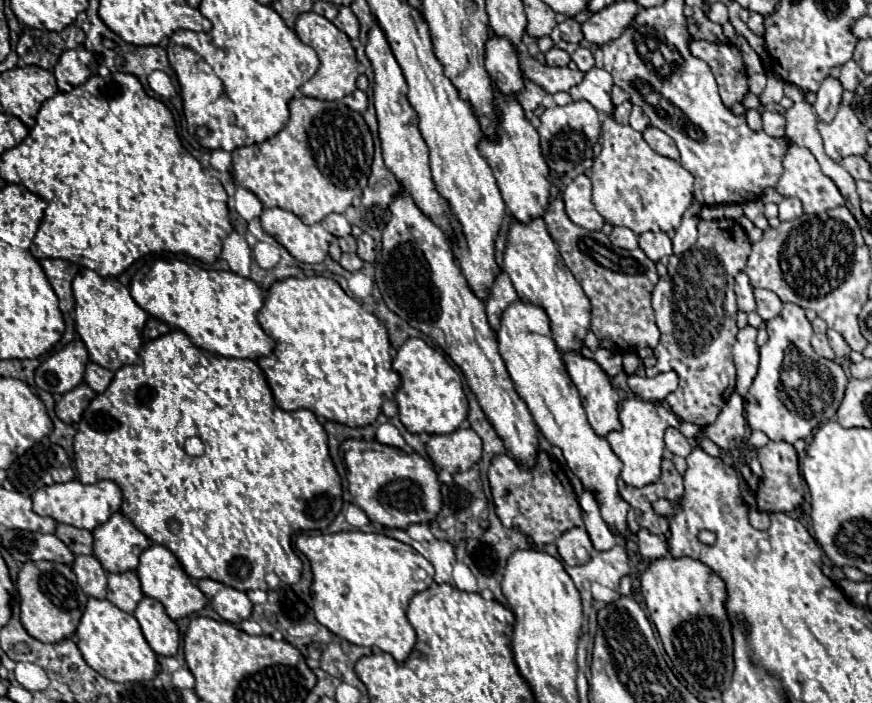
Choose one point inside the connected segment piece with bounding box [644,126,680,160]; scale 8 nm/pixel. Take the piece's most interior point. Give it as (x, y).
(659, 142)

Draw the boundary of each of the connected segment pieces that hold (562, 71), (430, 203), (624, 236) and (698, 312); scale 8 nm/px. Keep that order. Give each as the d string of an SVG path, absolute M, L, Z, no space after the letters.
M518 52L518 62L520 62L522 76L526 80L538 84L540 88L544 88L548 94L556 94L560 90L568 92L584 76L580 70L570 70L570 68L558 68L558 66L540 64L528 52Z
M376 22L368 30L366 56L372 62L372 70L374 70L374 108L378 118L378 136L382 142L384 162L394 172L394 176L404 186L404 190L414 198L418 208L428 218L432 218L436 226L444 230L444 218L440 218L440 210L444 210L444 206L440 206L440 194L436 194L436 186L432 186L432 174L428 170L428 146L418 128L418 114L406 98L408 84L390 50L390 44L382 28Z
M616 226L616 228L612 230L612 234L610 234L610 242L612 242L614 246L618 246L618 248L626 248L626 250L634 250L634 248L638 248L638 236L636 236L632 230L628 230L628 228L620 228L620 226Z
M700 220L698 222L698 242L680 256L670 256L668 276L672 288L656 288L652 292L652 308L656 312L656 324L660 328L660 342L654 348L656 364L646 368L646 376L656 376L660 372L674 370L678 374L678 388L670 392L664 402L668 408L684 422L698 426L708 426L720 414L726 398L736 388L736 368L732 362L732 344L738 334L736 326L736 296L734 296L734 274L746 266L750 254L750 244L742 226L732 220Z

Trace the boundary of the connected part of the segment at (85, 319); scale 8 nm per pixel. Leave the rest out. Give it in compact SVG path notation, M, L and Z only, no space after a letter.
M82 268L72 282L72 292L76 300L76 332L84 340L90 360L108 370L116 370L126 364L138 364L138 352L142 344L140 334L148 314L136 306L134 298L128 294L128 288L116 278L102 278L94 270Z

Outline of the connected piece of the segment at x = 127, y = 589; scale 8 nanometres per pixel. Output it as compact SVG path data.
M136 572L108 574L108 594L106 598L124 612L134 612L138 602L144 598L140 590L140 580Z

